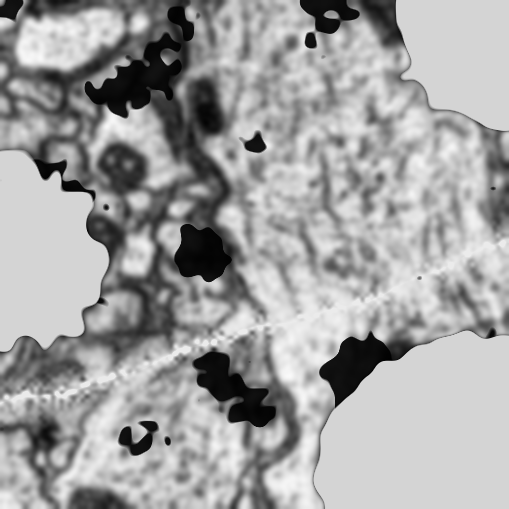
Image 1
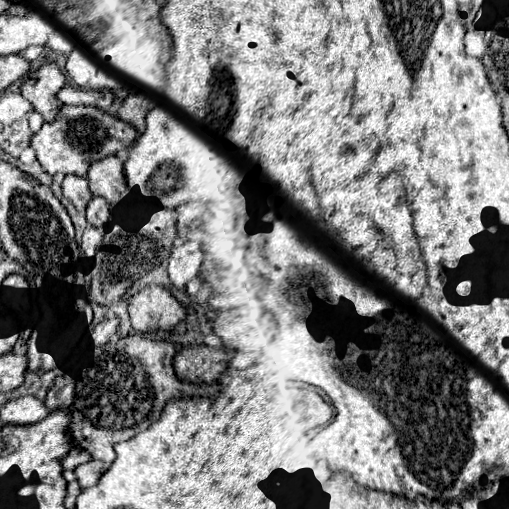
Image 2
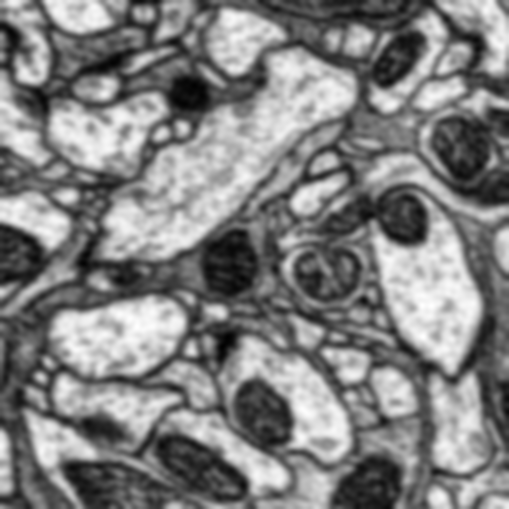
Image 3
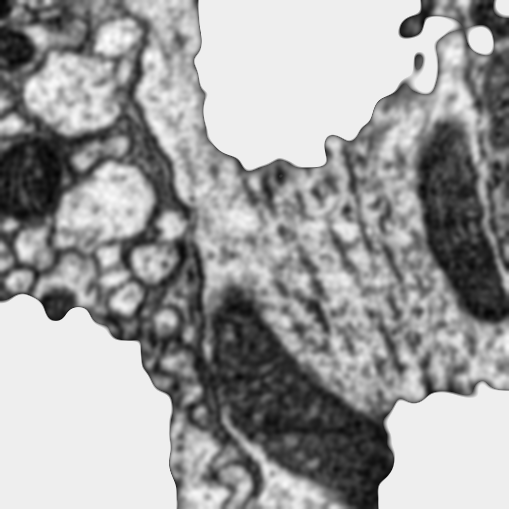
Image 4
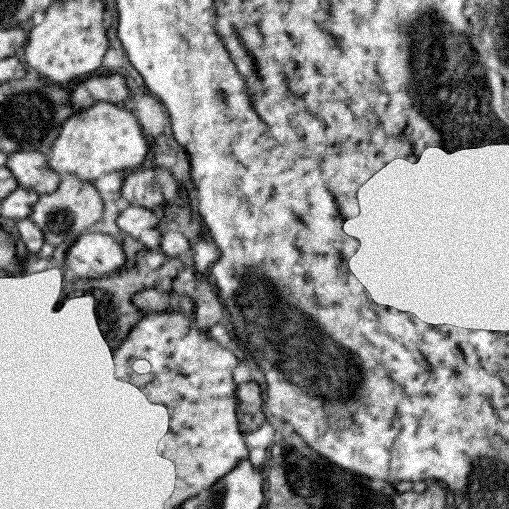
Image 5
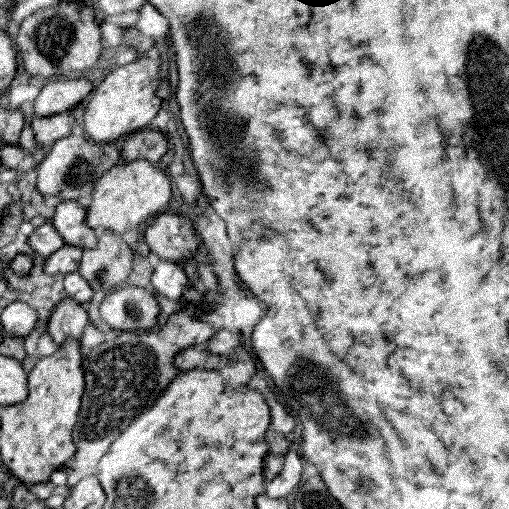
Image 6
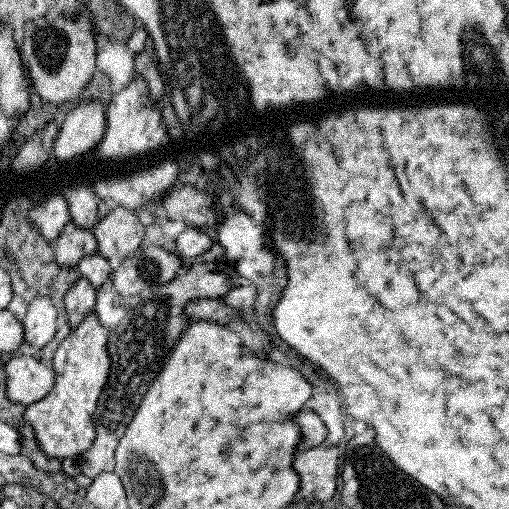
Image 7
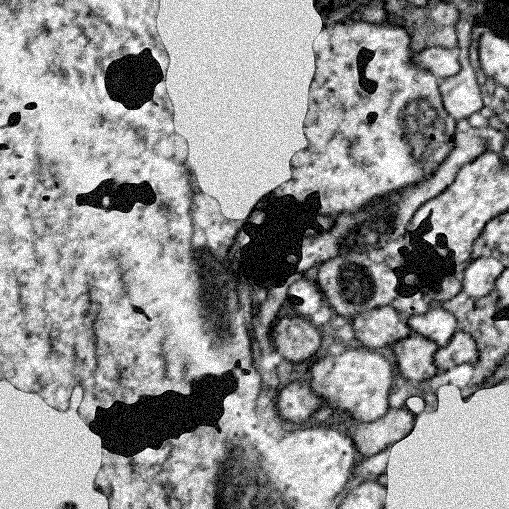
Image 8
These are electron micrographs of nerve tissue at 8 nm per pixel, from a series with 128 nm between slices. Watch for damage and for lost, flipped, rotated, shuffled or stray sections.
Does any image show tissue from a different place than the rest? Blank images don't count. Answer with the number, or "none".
3

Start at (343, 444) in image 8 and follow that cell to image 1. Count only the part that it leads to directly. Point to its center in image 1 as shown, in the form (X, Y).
(49, 42)

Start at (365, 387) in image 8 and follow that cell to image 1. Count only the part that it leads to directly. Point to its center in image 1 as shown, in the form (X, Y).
(130, 148)

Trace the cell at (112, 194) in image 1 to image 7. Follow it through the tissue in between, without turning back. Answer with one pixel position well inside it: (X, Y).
(120, 235)

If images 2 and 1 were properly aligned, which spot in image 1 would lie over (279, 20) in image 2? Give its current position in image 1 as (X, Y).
(243, 30)

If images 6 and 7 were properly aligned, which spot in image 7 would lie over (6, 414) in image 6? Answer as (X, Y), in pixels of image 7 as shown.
(30, 412)

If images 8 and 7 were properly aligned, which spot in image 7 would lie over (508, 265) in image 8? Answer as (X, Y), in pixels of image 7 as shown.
(20, 348)

